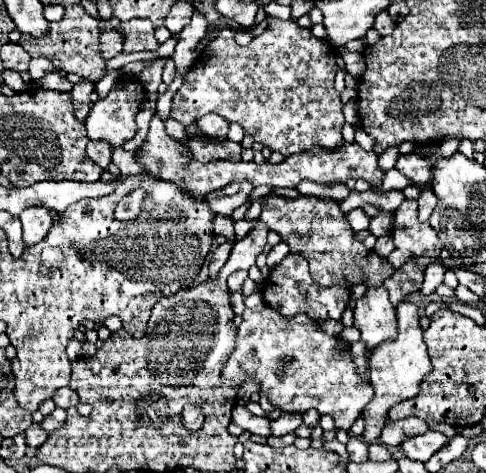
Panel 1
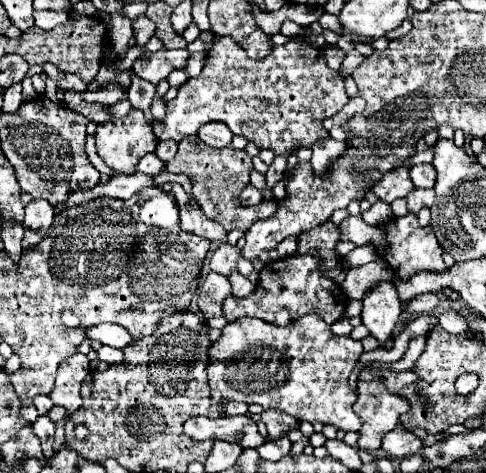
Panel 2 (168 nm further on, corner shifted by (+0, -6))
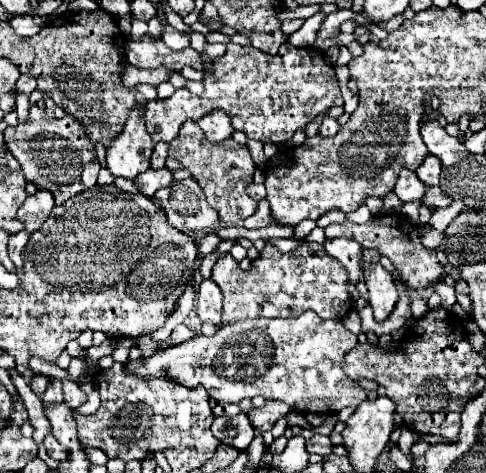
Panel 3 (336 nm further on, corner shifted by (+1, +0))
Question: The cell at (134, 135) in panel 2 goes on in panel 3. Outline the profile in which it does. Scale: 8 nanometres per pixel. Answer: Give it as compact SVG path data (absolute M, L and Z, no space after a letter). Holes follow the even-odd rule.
M136 105L128 117L124 131L106 153L108 171L112 177L136 179L150 167L150 155L154 151L154 141L144 127L142 109Z

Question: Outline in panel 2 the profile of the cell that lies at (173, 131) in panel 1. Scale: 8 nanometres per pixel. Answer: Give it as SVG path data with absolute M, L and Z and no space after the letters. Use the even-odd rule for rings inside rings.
M159 141L159 145L157 145L157 151L155 151L155 155L161 159L161 161L169 161L169 159L173 159L173 155L177 153L177 143L175 141Z

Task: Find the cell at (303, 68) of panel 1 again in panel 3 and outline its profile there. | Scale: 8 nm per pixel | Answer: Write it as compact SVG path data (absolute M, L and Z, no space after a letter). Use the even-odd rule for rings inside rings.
M228 43L228 53L214 59L212 67L214 73L204 73L206 91L200 97L190 91L174 91L172 97L150 101L146 105L146 129L154 143L170 143L186 119L198 121L214 109L226 111L232 119L232 127L246 133L248 139L262 143L286 143L314 117L344 103L334 67L328 65L314 49L298 49L284 43L278 55L272 57L250 45L242 47Z

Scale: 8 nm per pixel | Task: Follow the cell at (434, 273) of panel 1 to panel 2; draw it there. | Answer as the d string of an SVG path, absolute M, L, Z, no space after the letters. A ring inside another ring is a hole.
M425 293L425 295L419 295L411 301L411 305L405 307L405 311L409 313L417 313L417 315L425 315L425 313L431 313L439 303L439 297L437 293Z

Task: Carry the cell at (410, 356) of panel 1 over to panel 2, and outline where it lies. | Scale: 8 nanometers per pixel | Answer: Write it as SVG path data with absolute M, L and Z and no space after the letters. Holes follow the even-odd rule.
M365 365L361 369L361 377L357 383L357 401L355 401L355 413L361 417L363 427L359 429L361 437L359 437L359 447L367 449L367 451L375 451L381 447L381 439L387 431L395 429L399 423L399 417L403 413L407 413L411 409L411 403L399 395L399 389L409 387L411 383L417 383L419 375L413 369L407 371L393 371L393 369L385 369L385 367L371 367Z

